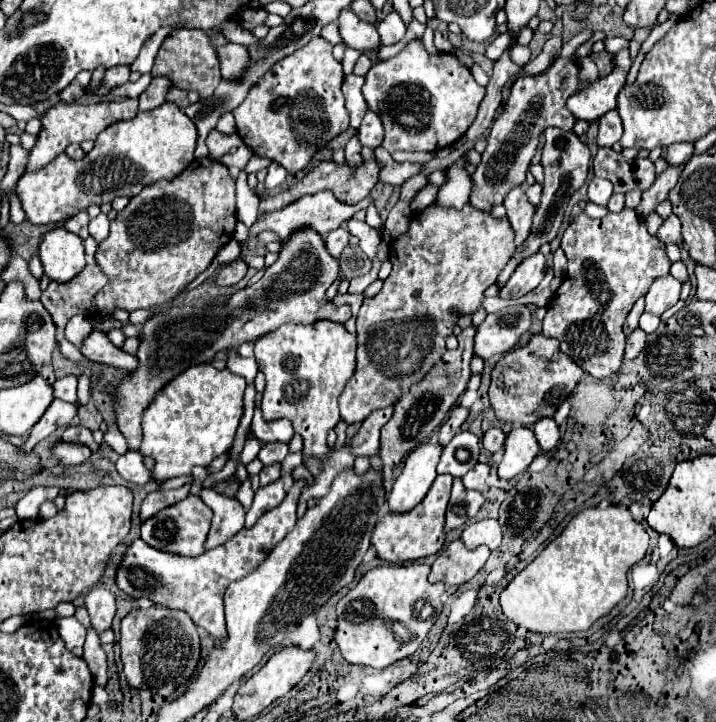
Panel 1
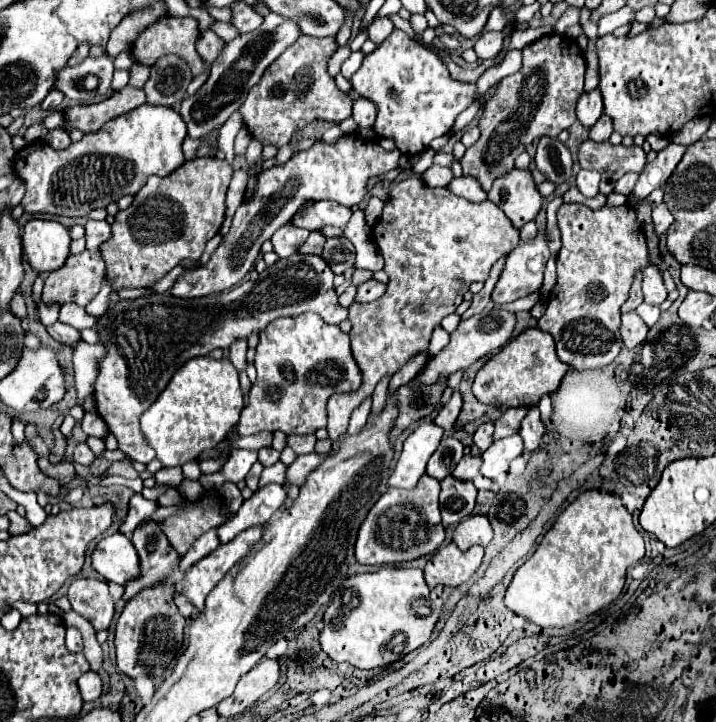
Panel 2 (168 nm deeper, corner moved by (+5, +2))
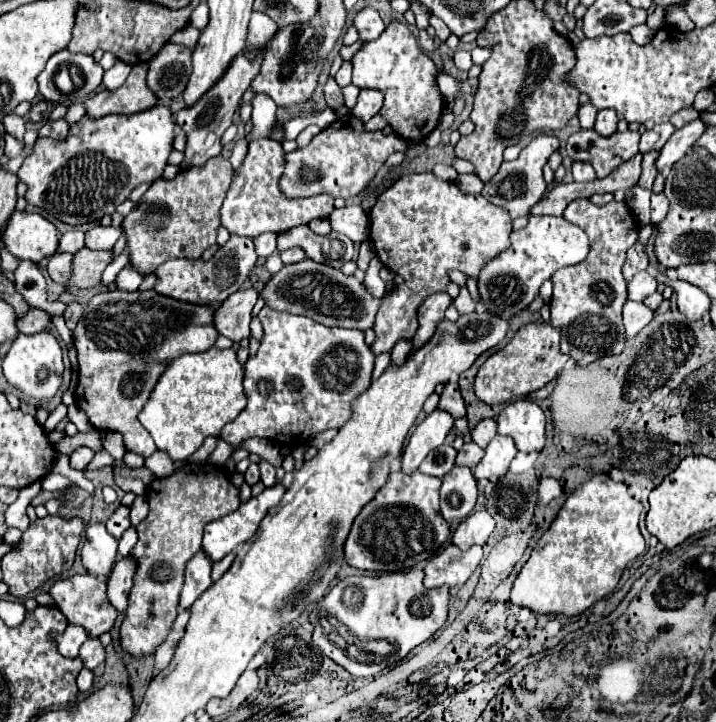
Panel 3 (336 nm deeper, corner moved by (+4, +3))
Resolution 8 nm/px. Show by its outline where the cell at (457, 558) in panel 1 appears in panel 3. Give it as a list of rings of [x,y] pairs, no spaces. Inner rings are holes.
[[[449,543],[425,565],[423,585],[427,585],[427,589],[441,585],[461,587],[477,569],[481,557],[483,557],[481,545],[473,545],[469,551],[461,551],[459,547]]]

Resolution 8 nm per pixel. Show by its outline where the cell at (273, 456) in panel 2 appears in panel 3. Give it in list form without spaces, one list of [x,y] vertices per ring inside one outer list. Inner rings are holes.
[[[261,461],[259,469],[261,469],[261,481],[263,481],[265,487],[273,487],[273,485],[279,483],[279,479],[275,475],[275,467],[269,461]]]

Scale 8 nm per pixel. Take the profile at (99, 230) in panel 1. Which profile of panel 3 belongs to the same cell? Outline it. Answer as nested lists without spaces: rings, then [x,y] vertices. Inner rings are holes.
[[[95,225],[93,229],[89,229],[85,233],[85,245],[89,249],[113,249],[113,245],[117,243],[121,235],[121,229],[117,227],[101,227],[101,225]]]

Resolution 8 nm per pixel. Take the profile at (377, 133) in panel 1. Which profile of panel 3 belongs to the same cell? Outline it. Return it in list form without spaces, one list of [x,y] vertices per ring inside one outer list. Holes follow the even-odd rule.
[[[365,89],[365,91],[359,93],[357,105],[353,109],[353,115],[365,123],[375,113],[381,111],[381,105],[383,105],[383,95],[379,91],[375,91],[375,89]]]

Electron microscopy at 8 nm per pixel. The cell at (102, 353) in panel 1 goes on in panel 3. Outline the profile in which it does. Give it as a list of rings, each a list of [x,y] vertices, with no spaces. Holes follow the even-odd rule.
[[[29,307],[29,311],[21,319],[17,319],[17,331],[23,335],[33,335],[47,327],[49,327],[49,313],[37,307]]]

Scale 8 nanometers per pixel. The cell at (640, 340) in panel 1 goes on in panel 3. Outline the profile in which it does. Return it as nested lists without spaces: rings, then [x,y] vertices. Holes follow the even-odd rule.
[[[633,301],[625,303],[623,323],[627,337],[635,337],[651,319],[653,319],[653,311],[647,309],[643,303],[633,303]]]

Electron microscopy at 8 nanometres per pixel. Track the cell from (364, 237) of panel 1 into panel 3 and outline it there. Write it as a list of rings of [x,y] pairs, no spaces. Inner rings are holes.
[[[257,139],[249,143],[247,157],[239,169],[233,173],[233,183],[221,207],[221,225],[239,237],[257,237],[261,233],[283,233],[297,225],[307,225],[313,219],[327,217],[333,207],[331,195],[313,195],[291,199],[279,187],[279,179],[285,169],[285,151],[281,143],[273,139]]]

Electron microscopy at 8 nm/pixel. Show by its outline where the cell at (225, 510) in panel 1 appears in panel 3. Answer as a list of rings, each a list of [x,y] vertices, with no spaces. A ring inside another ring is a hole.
[[[199,551],[189,563],[187,563],[187,569],[185,569],[185,585],[183,585],[183,591],[181,591],[181,601],[179,601],[179,607],[181,609],[189,609],[193,605],[193,601],[203,593],[207,591],[207,587],[213,583],[211,581],[211,559]]]

